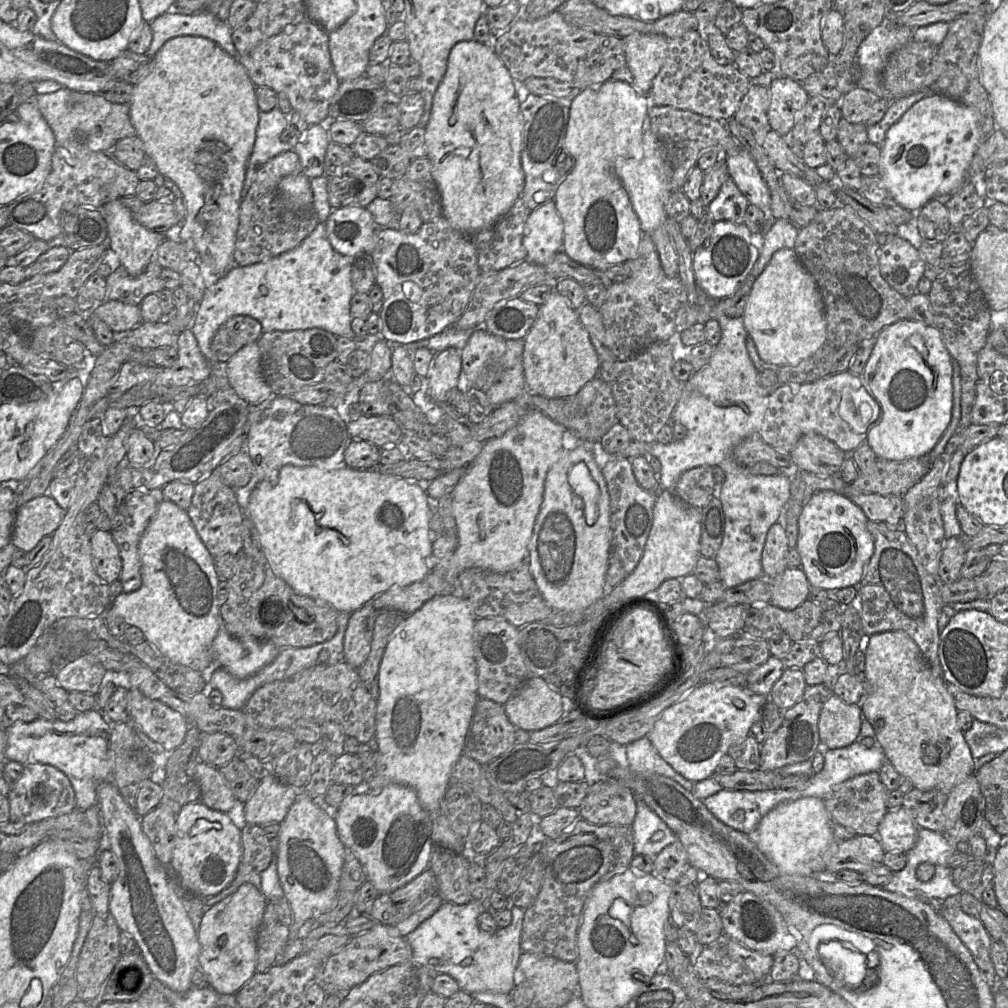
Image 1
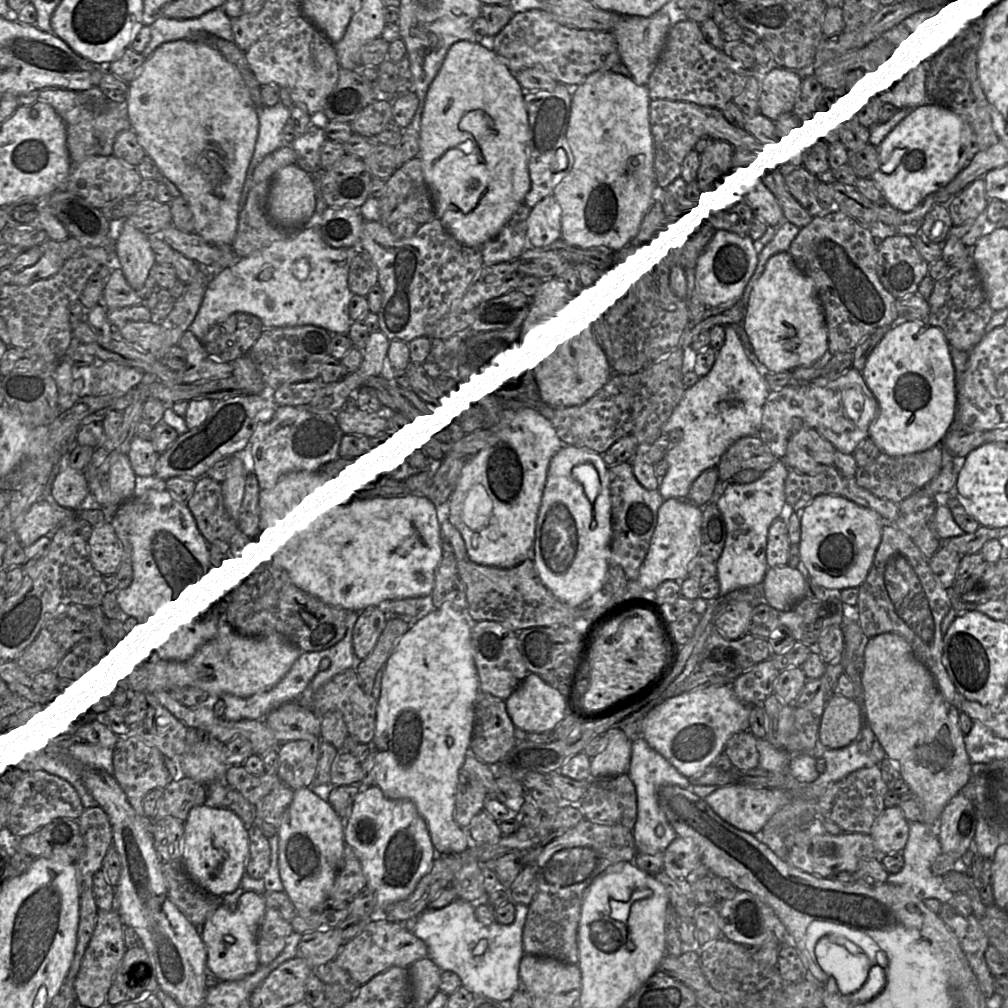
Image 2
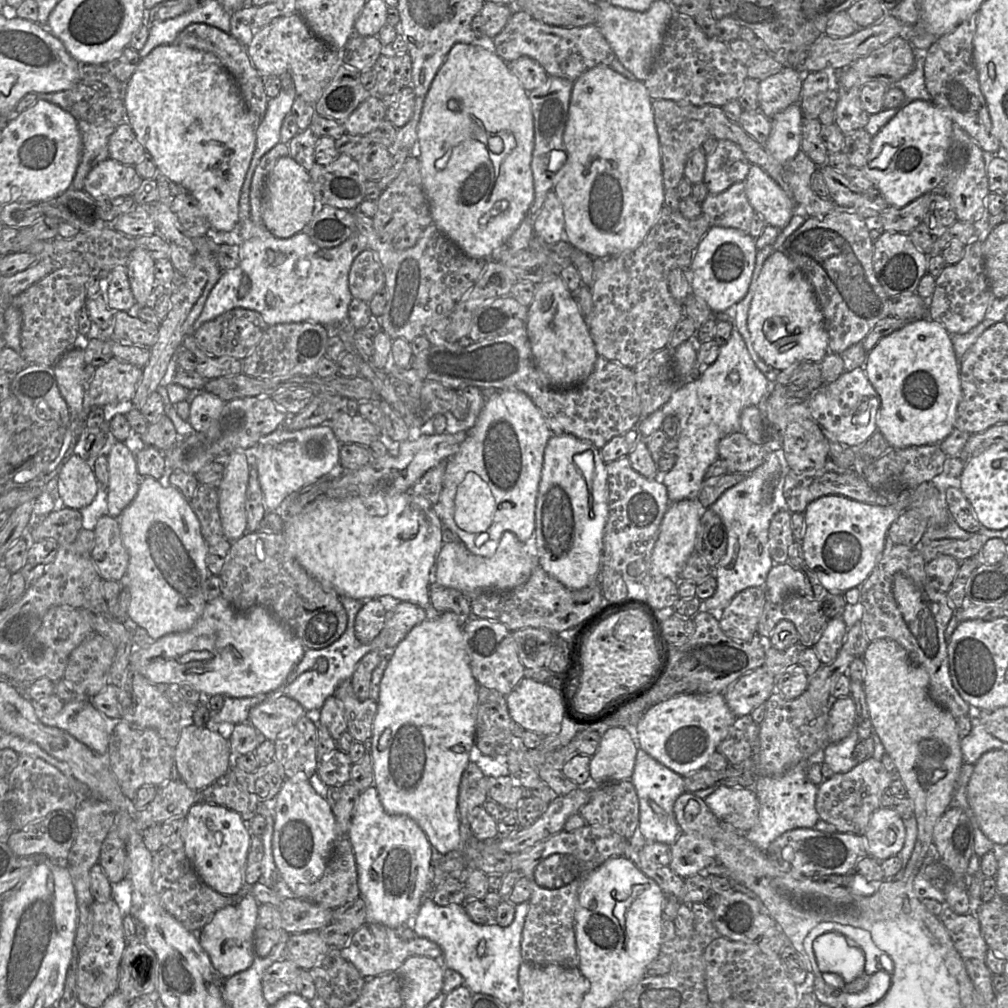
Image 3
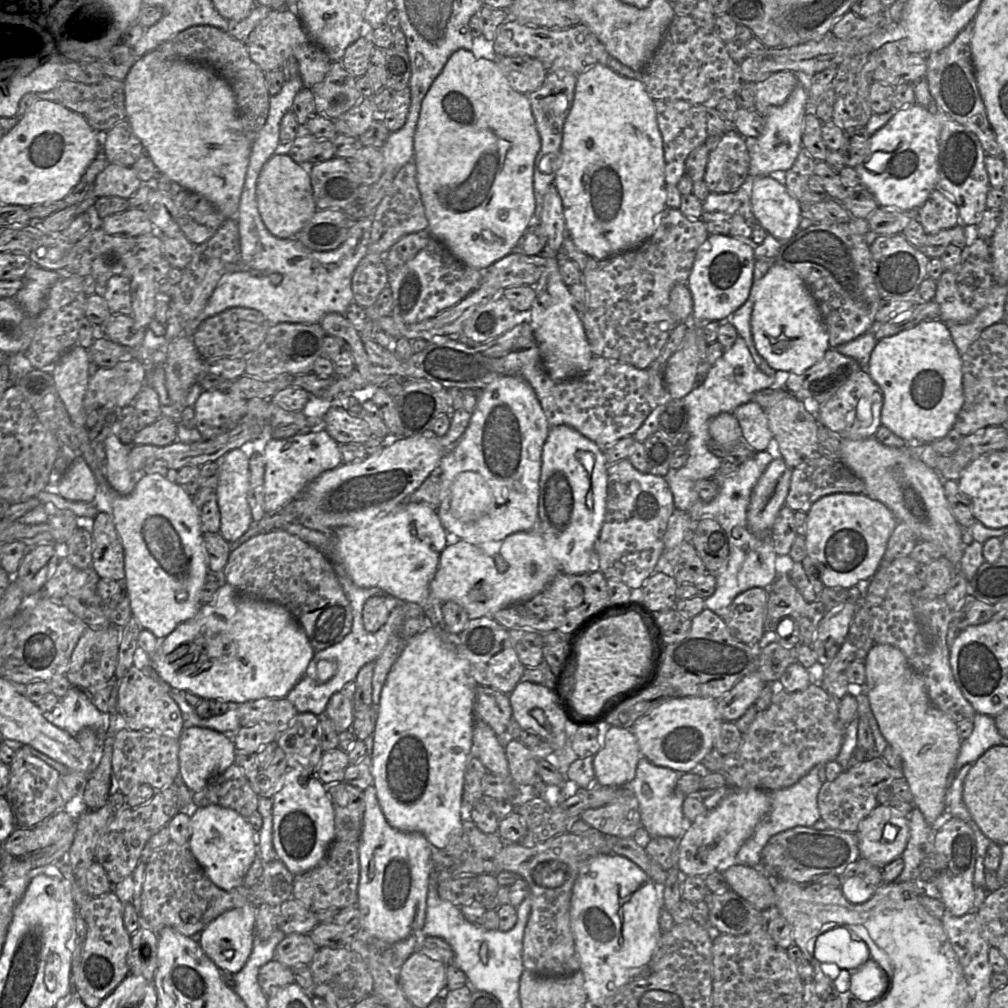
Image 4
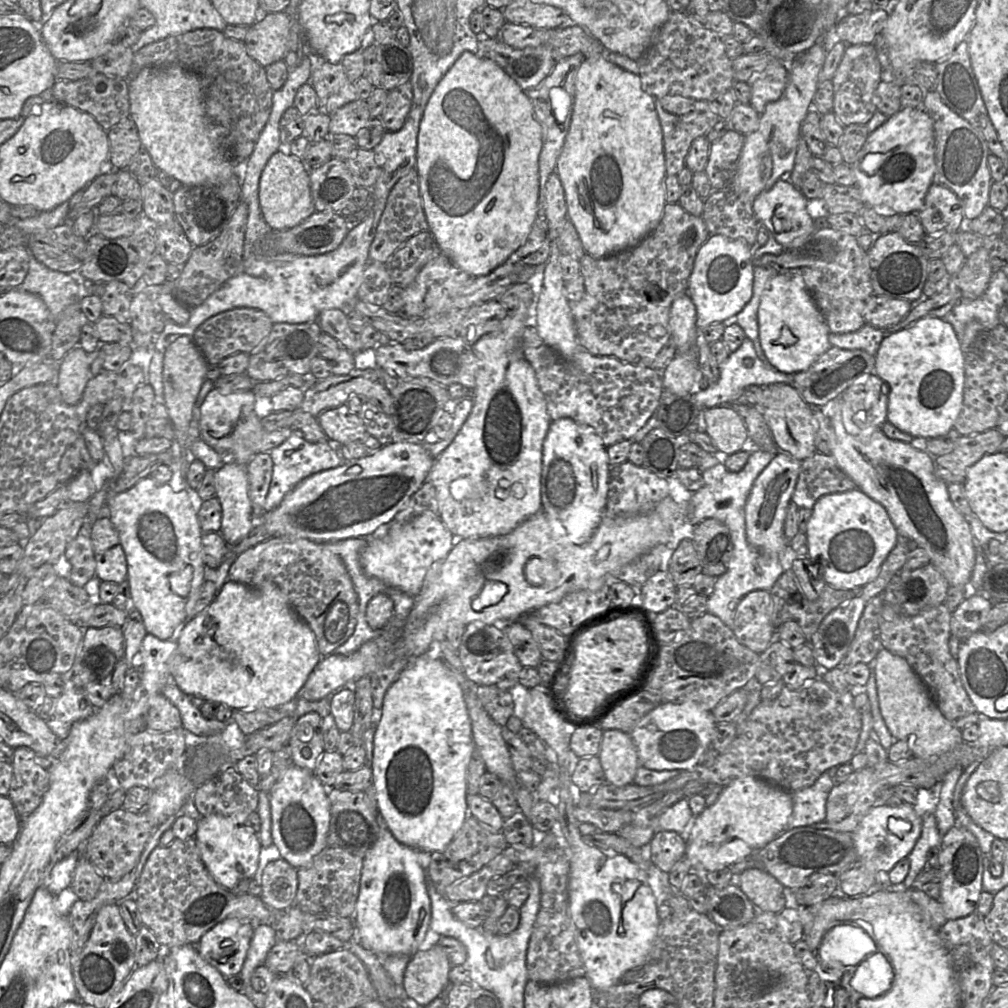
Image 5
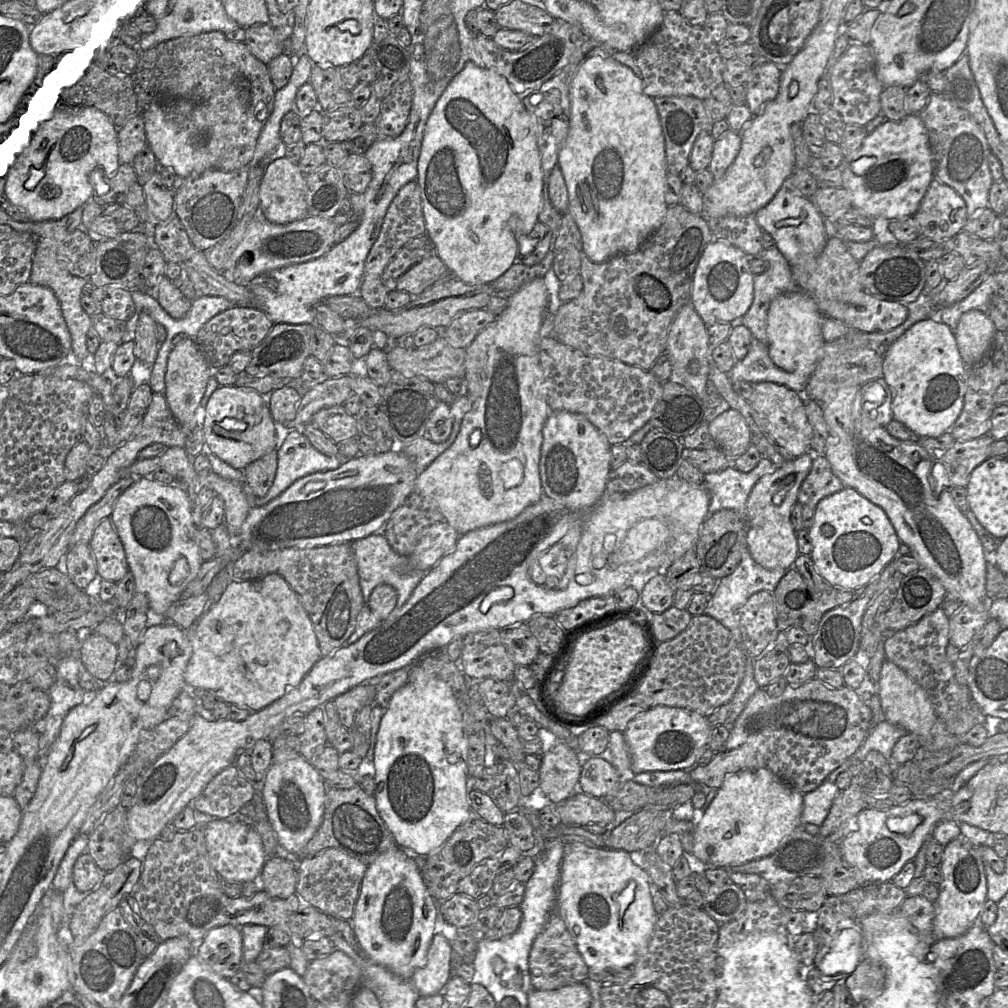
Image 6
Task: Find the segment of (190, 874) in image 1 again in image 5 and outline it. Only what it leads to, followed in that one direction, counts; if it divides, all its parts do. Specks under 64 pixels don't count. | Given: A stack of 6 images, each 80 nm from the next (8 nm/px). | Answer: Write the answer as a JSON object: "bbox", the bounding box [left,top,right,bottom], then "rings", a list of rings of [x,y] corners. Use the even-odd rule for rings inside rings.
{"bbox":[194,814,262,890],"rings":[[[220,814],[201,816],[194,837],[204,865],[220,886],[232,890],[241,880],[253,879],[262,845],[258,833],[245,824],[245,819]]]}

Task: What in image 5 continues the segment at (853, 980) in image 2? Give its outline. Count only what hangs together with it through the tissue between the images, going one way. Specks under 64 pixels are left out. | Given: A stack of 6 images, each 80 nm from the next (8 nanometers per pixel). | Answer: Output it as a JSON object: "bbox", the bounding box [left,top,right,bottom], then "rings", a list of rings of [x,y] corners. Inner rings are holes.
{"bbox":[818,924,876,973],"rings":[[[839,924],[825,933],[818,947],[818,956],[822,960],[822,969],[829,973],[830,965],[835,963],[855,969],[876,951],[875,942],[862,928]]]}

